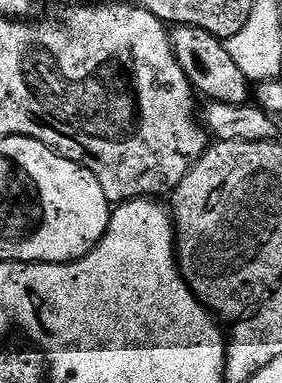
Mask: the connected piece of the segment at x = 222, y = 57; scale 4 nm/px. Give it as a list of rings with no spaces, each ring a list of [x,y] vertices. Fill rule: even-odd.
[[[189,25],[175,26],[171,30],[170,38],[172,51],[178,59],[178,67],[182,67],[186,79],[201,98],[231,105],[249,104],[254,93],[253,86],[248,77],[242,75],[238,63],[230,59],[227,44],[222,43],[221,38],[210,35],[210,31],[202,31]]]

